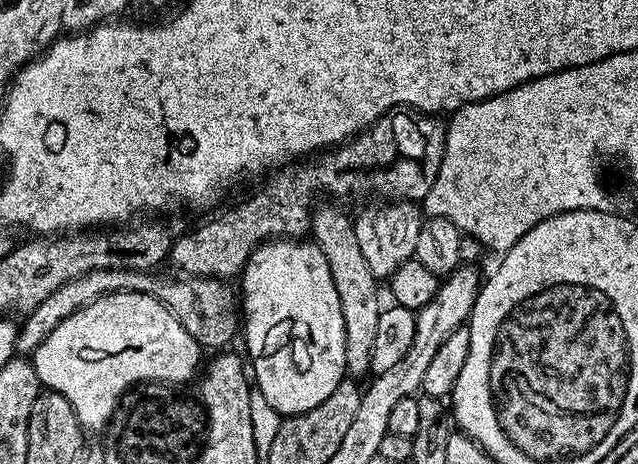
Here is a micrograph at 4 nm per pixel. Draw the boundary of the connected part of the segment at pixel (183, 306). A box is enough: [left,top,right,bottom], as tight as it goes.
[16,268,240,354]

